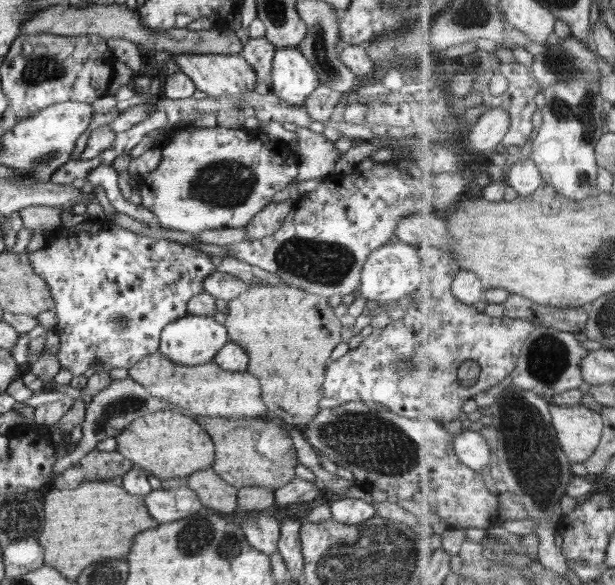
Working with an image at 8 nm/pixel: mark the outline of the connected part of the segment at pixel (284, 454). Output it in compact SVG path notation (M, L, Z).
M197 416L196 421L206 429L215 444L216 458L212 464L215 473L237 490L245 487L263 487L275 492L292 483L296 477L294 468L299 463L297 452L290 435L282 426L248 416Z

